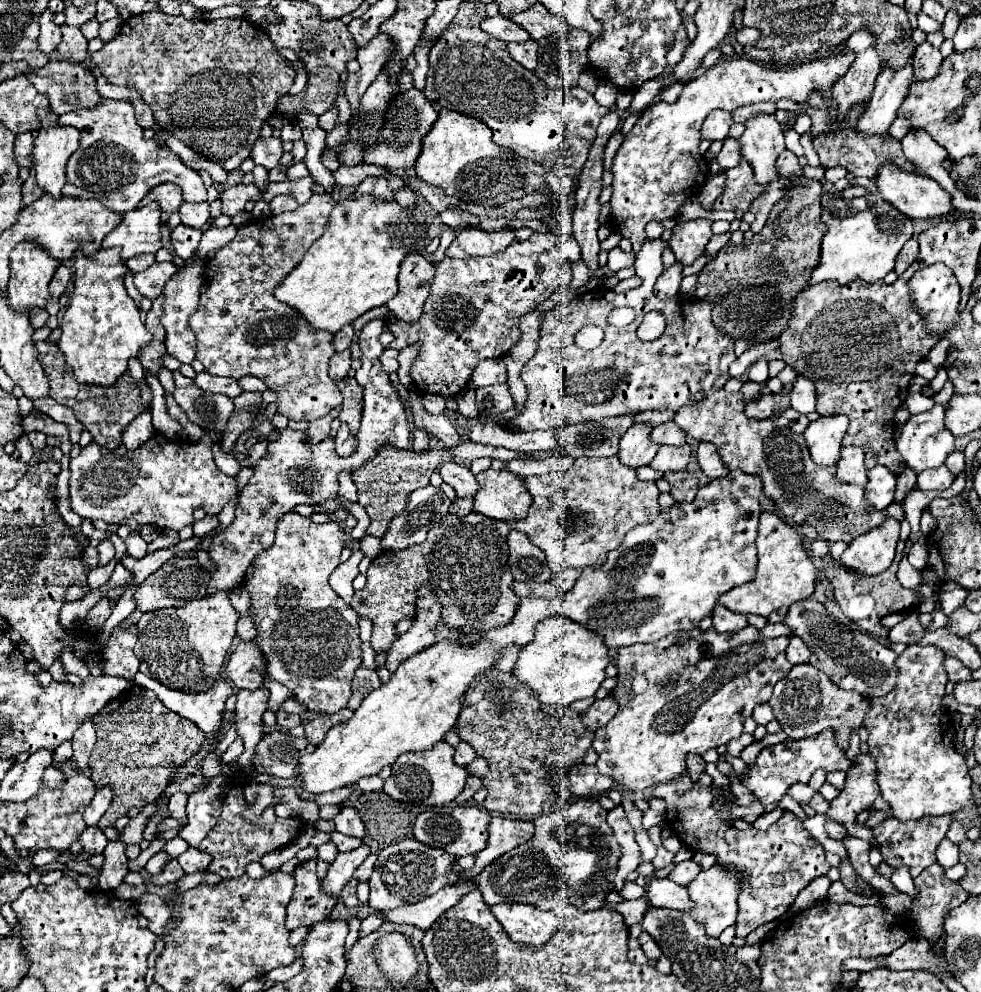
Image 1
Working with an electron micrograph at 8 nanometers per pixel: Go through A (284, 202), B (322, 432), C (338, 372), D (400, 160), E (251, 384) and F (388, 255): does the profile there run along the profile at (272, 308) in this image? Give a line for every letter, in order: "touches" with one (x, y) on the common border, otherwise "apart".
A: touches (284, 212)
B: touches (327, 413)
C: touches (327, 368)
D: apart
E: touches (256, 377)
F: touches (292, 270)

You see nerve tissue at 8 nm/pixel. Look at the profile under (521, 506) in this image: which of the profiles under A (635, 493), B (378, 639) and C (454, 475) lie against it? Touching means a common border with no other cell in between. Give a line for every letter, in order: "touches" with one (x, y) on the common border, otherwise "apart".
A: touches (530, 504)
B: touches (490, 517)
C: touches (478, 486)

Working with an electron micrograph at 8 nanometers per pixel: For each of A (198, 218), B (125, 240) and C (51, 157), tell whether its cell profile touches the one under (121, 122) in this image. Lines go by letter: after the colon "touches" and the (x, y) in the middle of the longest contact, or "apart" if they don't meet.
A: touches (194, 202)
B: touches (132, 209)
C: touches (73, 153)

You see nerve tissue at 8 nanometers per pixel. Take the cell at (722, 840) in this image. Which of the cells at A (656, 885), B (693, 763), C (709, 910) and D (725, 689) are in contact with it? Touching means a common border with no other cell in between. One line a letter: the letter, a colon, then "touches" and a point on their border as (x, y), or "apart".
A: apart
B: touches (693, 779)
C: touches (741, 885)
D: touches (669, 781)

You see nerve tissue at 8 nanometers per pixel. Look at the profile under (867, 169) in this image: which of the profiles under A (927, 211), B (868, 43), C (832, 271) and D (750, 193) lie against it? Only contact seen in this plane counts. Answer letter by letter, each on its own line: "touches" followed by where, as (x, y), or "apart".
A: touches (896, 167)
B: touches (846, 114)
C: touches (866, 177)
D: apart

